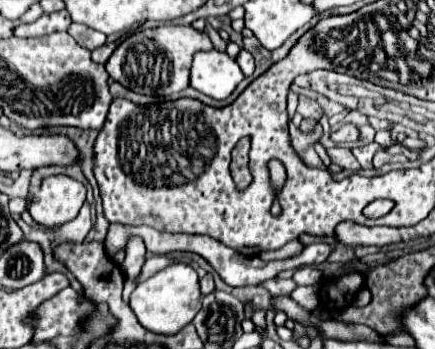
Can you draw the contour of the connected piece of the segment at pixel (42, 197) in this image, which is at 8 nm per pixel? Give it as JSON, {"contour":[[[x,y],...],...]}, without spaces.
{"contour":[[[64,174],[48,176],[34,194],[28,212],[42,226],[58,226],[76,218],[84,200],[86,188],[82,182]]]}

